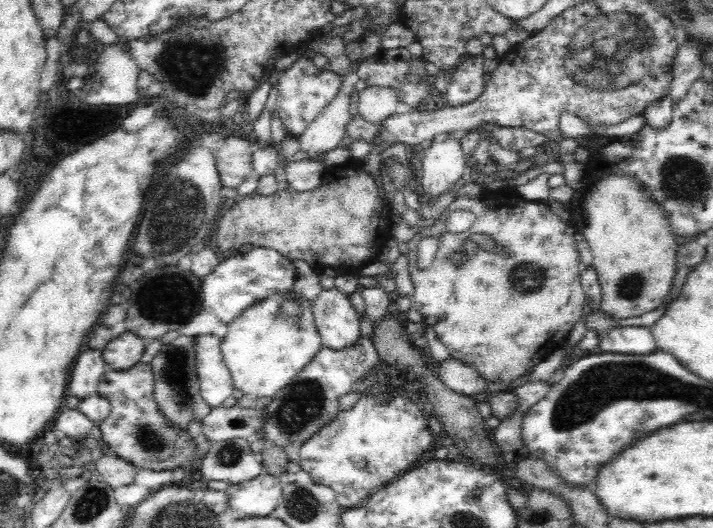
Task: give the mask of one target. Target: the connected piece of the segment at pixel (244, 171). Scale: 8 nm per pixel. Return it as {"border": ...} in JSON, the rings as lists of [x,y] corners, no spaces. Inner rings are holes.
{"border":[[[236,136],[226,137],[222,142],[216,153],[219,177],[223,187],[237,188],[254,174],[252,142]]]}

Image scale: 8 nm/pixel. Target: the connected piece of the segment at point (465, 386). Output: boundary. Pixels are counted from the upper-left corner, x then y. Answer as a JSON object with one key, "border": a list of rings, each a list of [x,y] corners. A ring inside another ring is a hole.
{"border":[[[450,356],[439,362],[438,377],[450,390],[468,396],[486,391],[491,383],[475,368]]]}

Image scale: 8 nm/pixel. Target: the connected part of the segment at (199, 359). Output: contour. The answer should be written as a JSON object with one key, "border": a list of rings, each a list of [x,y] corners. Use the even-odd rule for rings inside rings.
{"border":[[[200,334],[192,339],[198,393],[210,409],[217,408],[234,390],[230,371],[220,354],[222,338],[215,334]]]}

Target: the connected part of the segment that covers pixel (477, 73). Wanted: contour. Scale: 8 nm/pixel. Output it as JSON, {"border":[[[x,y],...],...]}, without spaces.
{"border":[[[483,55],[467,56],[458,69],[448,74],[448,90],[445,99],[449,105],[460,106],[476,100],[485,89]]]}

